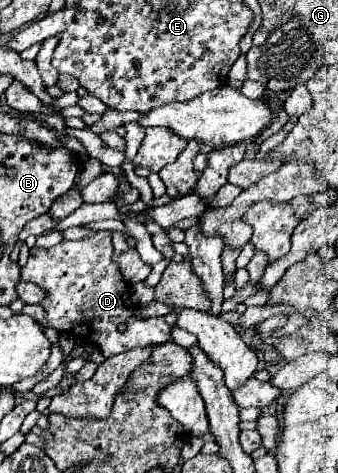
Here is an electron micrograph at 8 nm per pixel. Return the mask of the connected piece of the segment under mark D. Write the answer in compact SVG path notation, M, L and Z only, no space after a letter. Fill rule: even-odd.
M99 231L81 241L63 241L51 249L31 247L27 265L21 269L21 279L31 281L45 289L47 297L41 301L45 309L41 329L53 327L59 333L71 333L103 351L105 357L125 353L133 347L149 347L171 341L171 327L163 317L137 319L137 307L131 301L131 285L121 277L119 267L111 261L113 243L111 233ZM127 323L125 333L117 331L117 325Z

